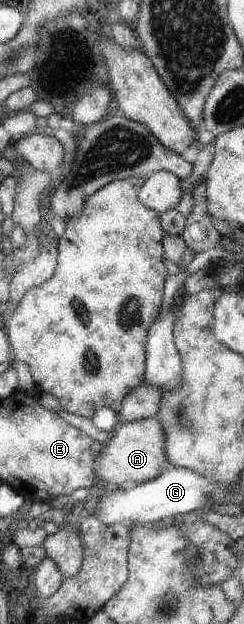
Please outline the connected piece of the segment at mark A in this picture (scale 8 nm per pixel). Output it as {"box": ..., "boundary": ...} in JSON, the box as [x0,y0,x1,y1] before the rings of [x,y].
{"box":[94,417,170,487],"boundary":[[[154,417],[128,424],[118,422],[111,430],[110,442],[105,445],[100,458],[96,460],[94,470],[96,476],[106,482],[108,487],[122,487],[156,480],[168,470],[166,466],[170,466],[166,454],[166,434],[162,422],[158,417]]]}

